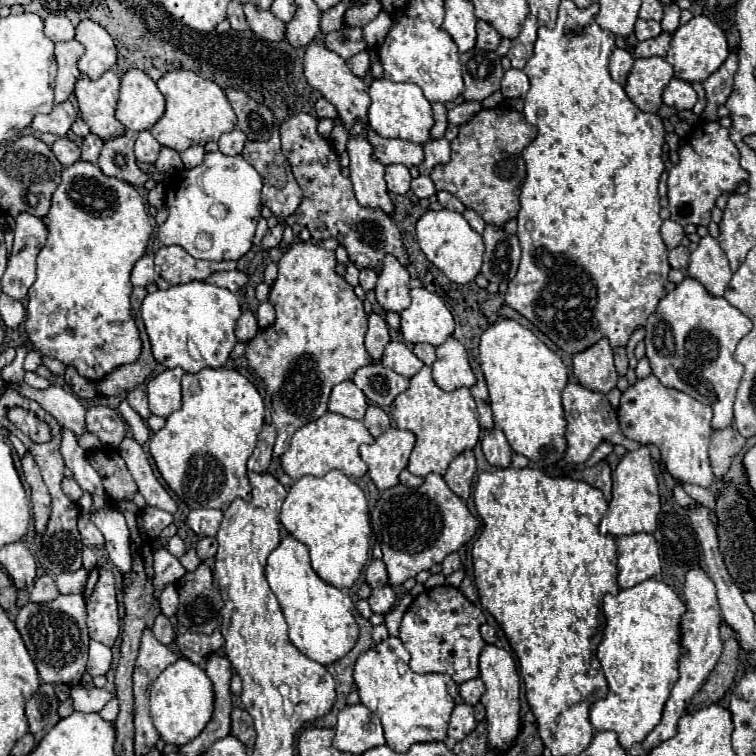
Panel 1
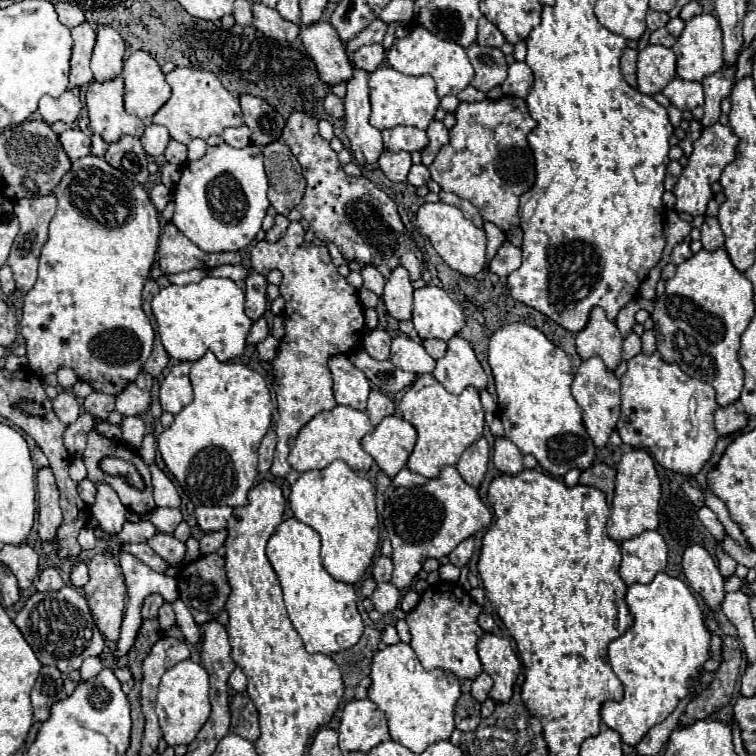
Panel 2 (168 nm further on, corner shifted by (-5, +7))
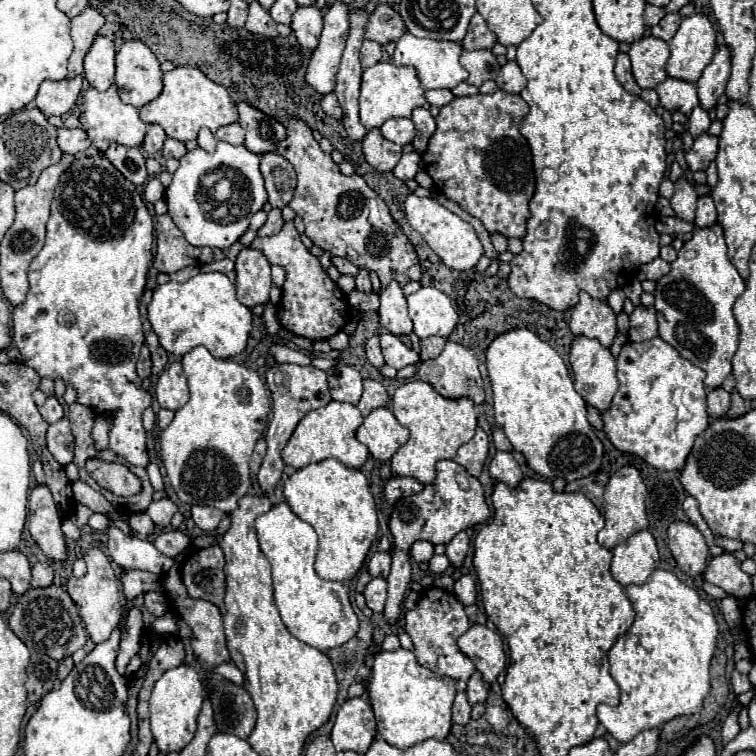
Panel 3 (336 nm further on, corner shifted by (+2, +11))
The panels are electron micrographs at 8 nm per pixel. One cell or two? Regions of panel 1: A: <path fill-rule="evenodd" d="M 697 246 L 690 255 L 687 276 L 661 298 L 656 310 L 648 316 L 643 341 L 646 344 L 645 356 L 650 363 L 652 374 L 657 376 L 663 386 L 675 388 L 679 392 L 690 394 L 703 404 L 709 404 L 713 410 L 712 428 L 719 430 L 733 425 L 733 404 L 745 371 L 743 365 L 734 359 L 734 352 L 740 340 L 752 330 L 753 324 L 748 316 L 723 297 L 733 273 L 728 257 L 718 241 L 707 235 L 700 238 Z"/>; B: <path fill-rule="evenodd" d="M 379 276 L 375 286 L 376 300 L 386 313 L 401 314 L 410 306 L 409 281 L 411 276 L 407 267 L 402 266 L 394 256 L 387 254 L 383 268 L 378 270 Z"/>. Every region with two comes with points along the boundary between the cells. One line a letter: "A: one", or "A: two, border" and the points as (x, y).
A: two, border (687, 276), (690, 275), (697, 279), (712, 295), (722, 296)
B: one

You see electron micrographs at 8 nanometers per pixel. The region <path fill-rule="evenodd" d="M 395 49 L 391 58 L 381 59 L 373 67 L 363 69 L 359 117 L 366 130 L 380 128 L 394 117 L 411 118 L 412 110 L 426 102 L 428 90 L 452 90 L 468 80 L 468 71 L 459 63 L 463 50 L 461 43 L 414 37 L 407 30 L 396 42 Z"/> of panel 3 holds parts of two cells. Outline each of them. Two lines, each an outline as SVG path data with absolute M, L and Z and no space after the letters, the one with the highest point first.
M405 31L396 42L396 50L389 58L394 65L406 66L416 71L421 87L425 92L436 89L454 89L462 82L467 82L469 73L460 65L459 59L463 47L456 41L437 41L434 39L414 37Z
M384 58L373 67L363 69L359 96L360 122L366 130L380 128L394 117L411 118L412 110L426 102L425 91L413 68L394 65Z

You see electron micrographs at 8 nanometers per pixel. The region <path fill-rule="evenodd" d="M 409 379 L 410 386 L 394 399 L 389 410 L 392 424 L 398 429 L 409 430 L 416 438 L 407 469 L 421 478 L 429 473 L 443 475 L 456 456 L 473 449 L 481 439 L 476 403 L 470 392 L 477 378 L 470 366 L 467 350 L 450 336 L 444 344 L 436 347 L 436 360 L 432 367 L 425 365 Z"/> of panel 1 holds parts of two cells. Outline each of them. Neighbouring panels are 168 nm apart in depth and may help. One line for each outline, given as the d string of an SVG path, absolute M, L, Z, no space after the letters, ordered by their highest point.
M452 336L436 347L436 360L431 372L434 383L444 392L453 392L462 387L472 389L477 383L467 350Z
M425 365L410 379L410 386L394 399L390 408L392 424L414 434L415 445L410 453L407 469L425 478L429 473L443 475L449 464L464 450L473 449L481 439L482 429L477 418L477 408L470 389L458 388L444 392L434 383L431 367Z

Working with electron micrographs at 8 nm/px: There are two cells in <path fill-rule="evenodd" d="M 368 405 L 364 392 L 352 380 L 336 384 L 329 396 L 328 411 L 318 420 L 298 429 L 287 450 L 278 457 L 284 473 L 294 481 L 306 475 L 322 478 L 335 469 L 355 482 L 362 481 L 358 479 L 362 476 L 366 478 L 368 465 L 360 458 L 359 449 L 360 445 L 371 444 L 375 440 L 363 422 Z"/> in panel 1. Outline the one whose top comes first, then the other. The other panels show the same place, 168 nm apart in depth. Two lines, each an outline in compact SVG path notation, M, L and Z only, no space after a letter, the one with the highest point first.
M346 380L332 388L328 411L341 414L346 418L363 421L368 405L369 401L367 401L364 392L352 380Z
M327 411L318 420L298 429L292 436L287 450L278 460L284 473L294 481L306 475L322 478L328 472L337 469L352 481L358 482L362 481L358 478L366 478L368 473L368 465L360 458L360 445L371 444L374 440L363 421Z

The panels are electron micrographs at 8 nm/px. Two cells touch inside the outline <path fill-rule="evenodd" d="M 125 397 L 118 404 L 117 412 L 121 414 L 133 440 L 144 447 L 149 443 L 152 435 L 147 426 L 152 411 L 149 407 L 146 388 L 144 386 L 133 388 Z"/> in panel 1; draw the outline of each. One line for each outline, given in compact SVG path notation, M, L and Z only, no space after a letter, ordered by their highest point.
M144 386L133 388L133 390L127 392L125 397L130 403L130 407L138 412L143 420L148 421L148 418L152 415L152 411L149 407L146 388Z
M126 399L121 400L118 404L117 412L121 414L133 440L136 440L143 447L146 446L152 435L150 428L147 426L147 421L143 420L138 412L130 407L130 403Z

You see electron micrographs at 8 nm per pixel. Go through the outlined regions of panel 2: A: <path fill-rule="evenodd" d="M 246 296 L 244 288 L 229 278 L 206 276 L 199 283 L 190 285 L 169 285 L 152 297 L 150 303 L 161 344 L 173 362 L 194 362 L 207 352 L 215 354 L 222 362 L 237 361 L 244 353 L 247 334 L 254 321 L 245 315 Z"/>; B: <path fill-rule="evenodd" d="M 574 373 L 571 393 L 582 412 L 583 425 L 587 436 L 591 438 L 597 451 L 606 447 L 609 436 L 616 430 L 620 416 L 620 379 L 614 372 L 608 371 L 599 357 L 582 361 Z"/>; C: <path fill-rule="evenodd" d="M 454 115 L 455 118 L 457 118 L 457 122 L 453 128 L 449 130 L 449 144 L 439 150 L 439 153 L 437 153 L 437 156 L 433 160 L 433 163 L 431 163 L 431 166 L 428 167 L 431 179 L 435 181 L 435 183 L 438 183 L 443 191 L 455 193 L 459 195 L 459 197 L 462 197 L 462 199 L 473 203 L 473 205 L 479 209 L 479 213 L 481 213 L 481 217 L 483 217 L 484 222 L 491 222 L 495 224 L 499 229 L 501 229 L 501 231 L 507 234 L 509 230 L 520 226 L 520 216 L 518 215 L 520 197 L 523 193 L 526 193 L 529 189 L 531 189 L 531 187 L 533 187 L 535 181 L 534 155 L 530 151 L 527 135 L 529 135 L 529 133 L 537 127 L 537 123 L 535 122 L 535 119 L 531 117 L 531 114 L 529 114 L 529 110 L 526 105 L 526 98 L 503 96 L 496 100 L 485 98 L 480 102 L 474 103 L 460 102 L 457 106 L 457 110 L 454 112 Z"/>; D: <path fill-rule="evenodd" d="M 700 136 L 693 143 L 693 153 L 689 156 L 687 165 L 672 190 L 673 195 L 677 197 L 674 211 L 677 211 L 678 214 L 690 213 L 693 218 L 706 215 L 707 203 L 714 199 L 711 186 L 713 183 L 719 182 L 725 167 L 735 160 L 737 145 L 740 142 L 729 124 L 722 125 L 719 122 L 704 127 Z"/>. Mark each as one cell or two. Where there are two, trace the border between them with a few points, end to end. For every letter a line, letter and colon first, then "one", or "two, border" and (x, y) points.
A: one
B: one
C: one
D: one

